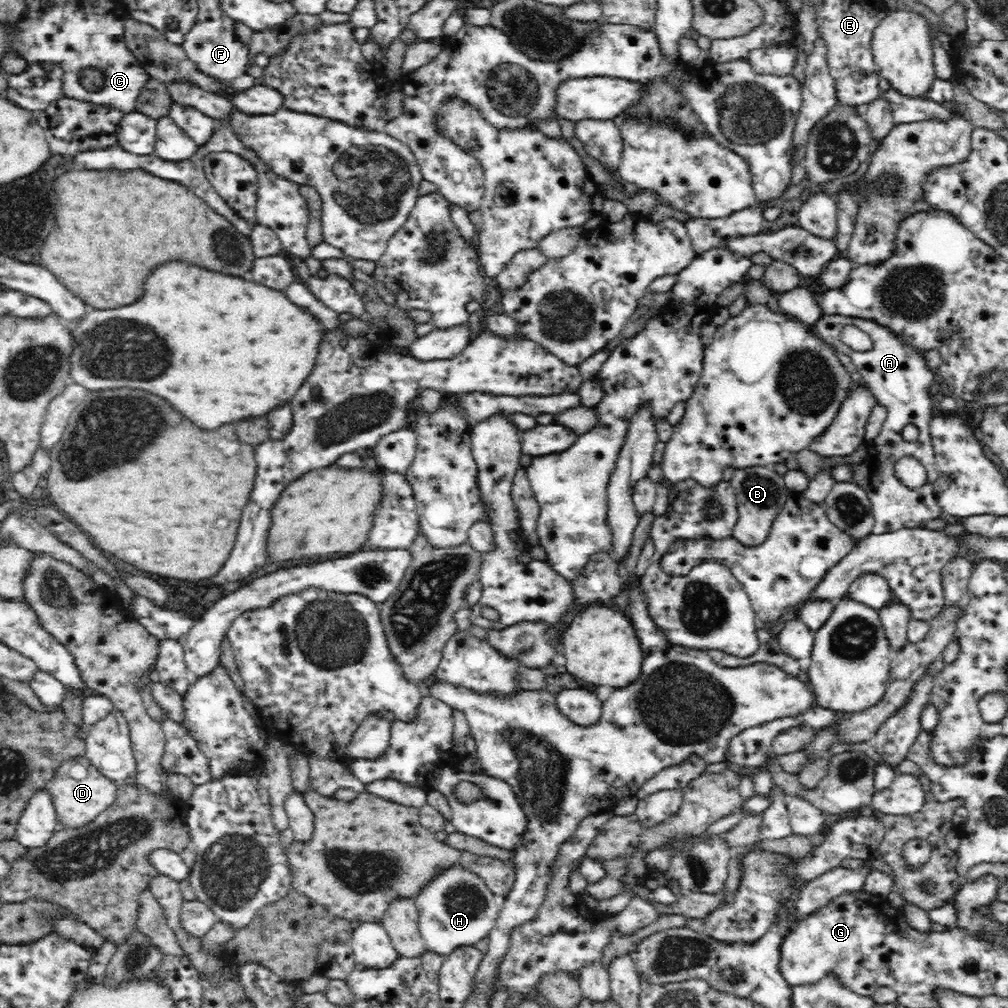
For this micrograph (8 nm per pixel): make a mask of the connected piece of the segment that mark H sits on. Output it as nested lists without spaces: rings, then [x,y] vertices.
[[[463,864],[442,866],[414,896],[419,912],[419,929],[427,951],[449,955],[460,947],[474,946],[489,936],[498,920],[502,898],[488,888],[487,882]]]

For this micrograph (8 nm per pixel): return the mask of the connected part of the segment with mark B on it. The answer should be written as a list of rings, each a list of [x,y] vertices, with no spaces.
[[[769,466],[737,468],[729,480],[737,502],[738,520],[733,528],[733,537],[746,546],[758,546],[766,540],[772,520],[781,512],[792,492],[784,484],[783,475]]]

